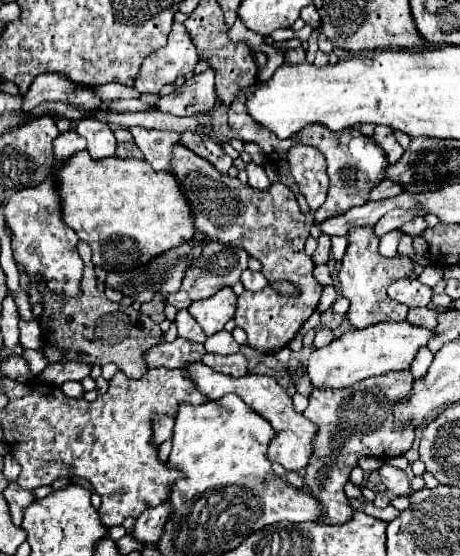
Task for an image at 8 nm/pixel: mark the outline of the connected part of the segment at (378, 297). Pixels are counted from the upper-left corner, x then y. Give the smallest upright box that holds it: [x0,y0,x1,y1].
[340,226,414,328]

